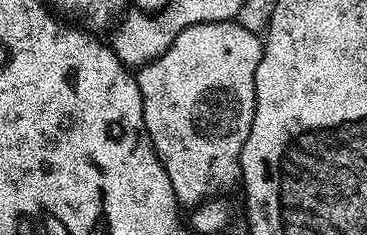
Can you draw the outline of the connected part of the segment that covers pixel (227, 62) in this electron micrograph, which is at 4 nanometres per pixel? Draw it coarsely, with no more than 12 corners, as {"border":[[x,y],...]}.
{"border":[[184,28],[137,71],[183,207],[240,178],[264,42]]}

